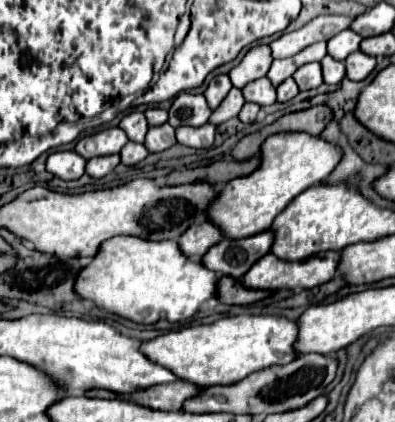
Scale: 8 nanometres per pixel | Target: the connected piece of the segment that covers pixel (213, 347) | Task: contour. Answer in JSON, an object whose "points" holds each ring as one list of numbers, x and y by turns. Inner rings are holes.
{"points":[[228,316,212,324,172,330,152,340,144,340,140,352,184,382,206,388,214,384,234,384,258,368,288,364,296,358,292,350,296,334,296,322,282,316]]}

